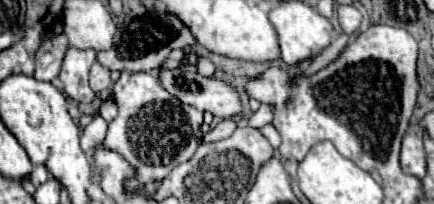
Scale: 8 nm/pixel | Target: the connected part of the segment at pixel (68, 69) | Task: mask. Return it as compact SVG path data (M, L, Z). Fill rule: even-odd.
M69 47L59 79L65 83L65 93L79 103L93 103L97 93L89 87L89 67L95 63L95 51Z

